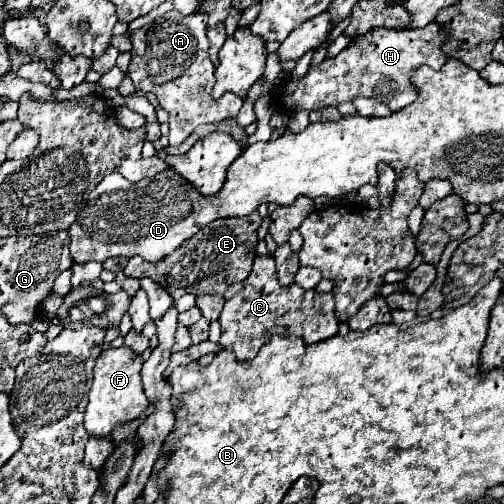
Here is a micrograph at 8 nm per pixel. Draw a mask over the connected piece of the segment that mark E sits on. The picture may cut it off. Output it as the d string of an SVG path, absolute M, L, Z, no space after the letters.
M258 213L246 215L244 219L218 219L212 227L204 227L192 239L182 243L170 257L154 263L144 261L142 257L128 259L124 275L144 279L150 277L162 287L172 287L172 297L178 299L184 293L208 291L210 295L222 295L232 283L244 281L252 269L252 259L258 245L258 229L262 217Z

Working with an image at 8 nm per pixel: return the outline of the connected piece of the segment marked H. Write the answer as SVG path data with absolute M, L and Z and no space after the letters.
M430 23L422 29L372 29L360 37L356 37L346 49L342 49L336 57L324 59L320 65L308 69L308 73L296 83L296 79L288 77L282 85L282 109L290 111L314 111L322 107L336 107L346 101L354 101L356 97L372 97L380 103L388 105L390 111L400 111L410 105L418 91L410 83L410 75L420 65L430 65L440 69L446 63L446 55L442 53L444 33L436 23Z

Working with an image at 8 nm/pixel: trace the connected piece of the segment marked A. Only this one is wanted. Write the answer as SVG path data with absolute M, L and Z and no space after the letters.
M170 11L154 23L148 23L130 33L132 39L132 61L128 67L128 77L140 91L150 91L156 95L160 107L170 113L170 145L178 147L186 141L192 131L202 123L216 123L224 119L236 119L242 99L234 93L226 93L222 99L212 99L214 87L214 65L208 57L208 37L206 37L208 13L200 11L182 17L178 11Z

